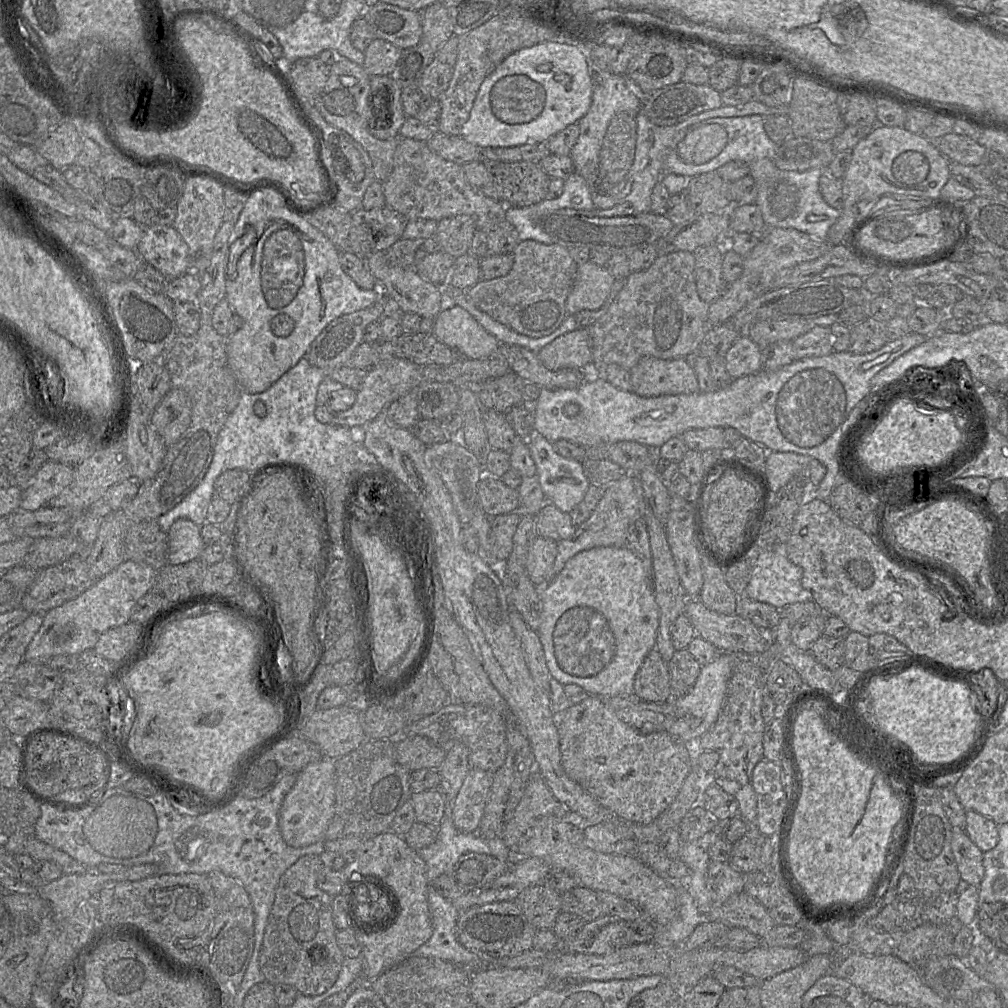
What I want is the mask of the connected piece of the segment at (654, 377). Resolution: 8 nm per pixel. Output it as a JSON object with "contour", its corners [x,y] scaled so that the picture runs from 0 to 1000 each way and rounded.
{"contour":[[[637,355],[625,368],[627,388],[637,394],[689,390],[693,381],[680,355]]]}

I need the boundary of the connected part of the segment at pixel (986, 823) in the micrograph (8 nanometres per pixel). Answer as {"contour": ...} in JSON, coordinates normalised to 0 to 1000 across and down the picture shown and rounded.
{"contour":[[[958,805],[956,824],[974,845],[986,841],[991,833],[990,817],[967,805]]]}

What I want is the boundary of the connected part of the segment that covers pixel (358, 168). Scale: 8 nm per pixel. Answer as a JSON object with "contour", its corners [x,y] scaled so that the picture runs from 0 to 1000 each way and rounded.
{"contour":[[[344,132],[331,134],[337,139],[336,148],[333,148],[334,156],[343,157],[341,164],[345,162],[345,167],[341,166],[341,177],[357,181],[361,176],[367,176],[371,181],[369,161],[362,148]]]}

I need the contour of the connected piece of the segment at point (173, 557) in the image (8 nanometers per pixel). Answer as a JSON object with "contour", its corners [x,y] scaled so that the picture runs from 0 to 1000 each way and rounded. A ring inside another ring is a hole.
{"contour":[[[183,514],[176,515],[166,528],[167,557],[176,561],[198,553],[203,539],[199,523]]]}

